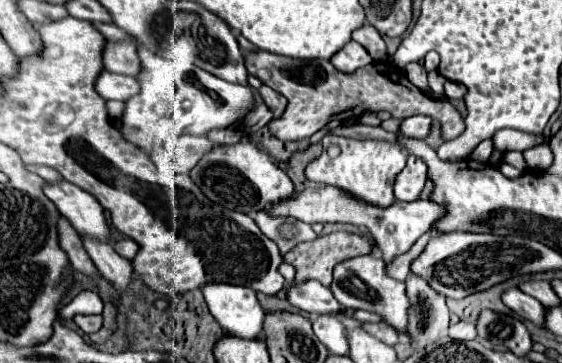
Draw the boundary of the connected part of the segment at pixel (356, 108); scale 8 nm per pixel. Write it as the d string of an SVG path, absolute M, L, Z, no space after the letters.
M258 51L246 57L246 69L250 75L258 77L264 85L272 87L276 93L288 99L288 107L284 115L268 123L272 135L276 135L282 141L296 141L310 137L340 113L352 113L354 117L360 117L366 111L374 111L374 113L388 111L394 119L400 121L412 115L428 115L432 119L440 119L446 141L454 139L458 133L464 131L464 119L450 101L440 101L422 93L418 87L414 87L408 81L408 77L400 69L392 67L390 63L374 61L354 73L342 73L336 71L332 63L326 59L302 61L302 59L274 55L268 51Z

